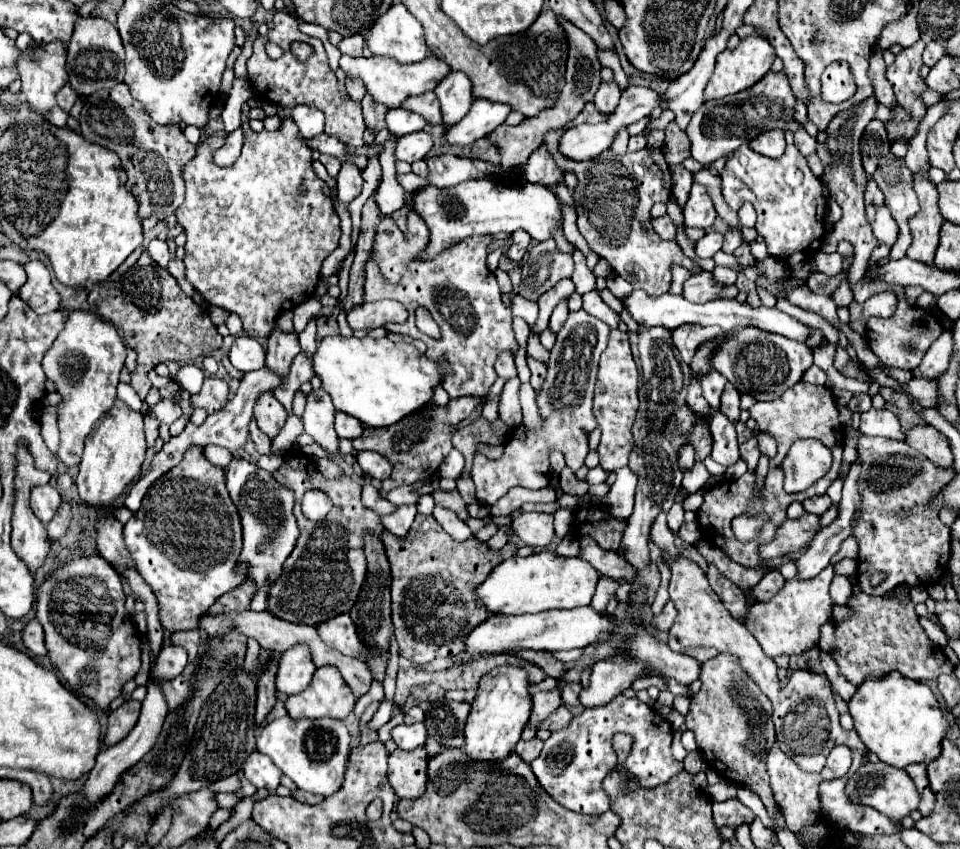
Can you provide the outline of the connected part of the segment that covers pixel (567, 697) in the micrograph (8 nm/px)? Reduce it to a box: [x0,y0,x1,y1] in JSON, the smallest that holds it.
[562,682,582,706]

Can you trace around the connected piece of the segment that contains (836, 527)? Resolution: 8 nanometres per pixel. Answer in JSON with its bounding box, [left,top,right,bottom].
[796,460,862,580]

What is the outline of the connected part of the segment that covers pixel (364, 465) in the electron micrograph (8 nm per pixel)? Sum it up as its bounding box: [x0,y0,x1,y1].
[358,452,392,480]

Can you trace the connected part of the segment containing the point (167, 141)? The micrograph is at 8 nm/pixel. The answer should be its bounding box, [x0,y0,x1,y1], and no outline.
[80,84,196,220]

